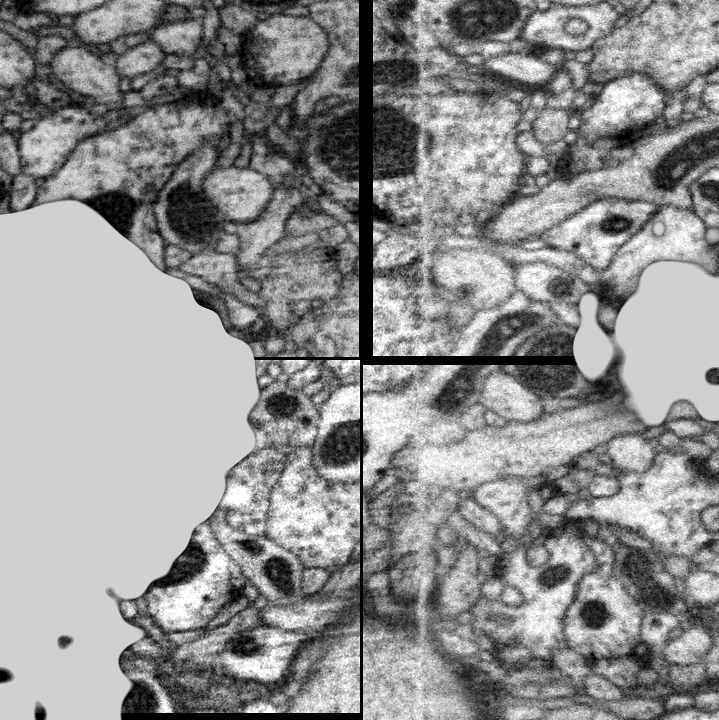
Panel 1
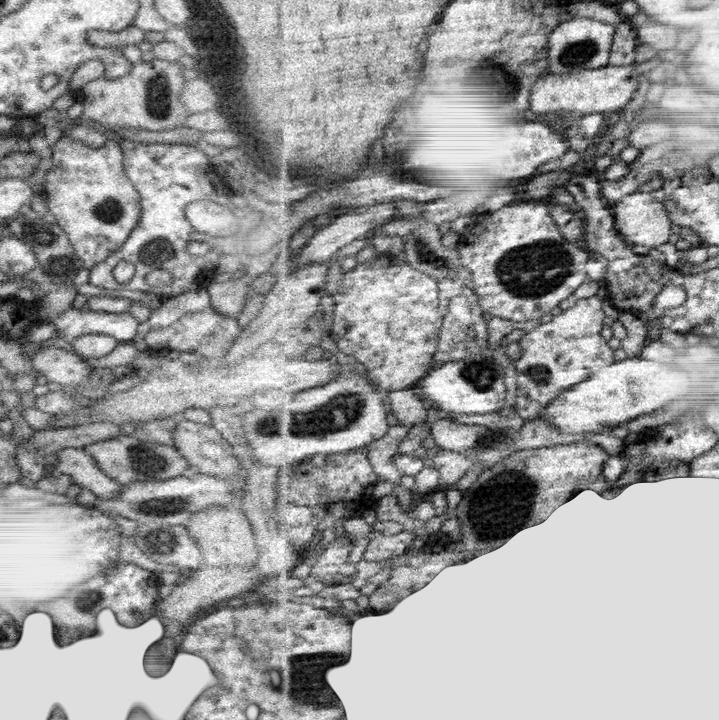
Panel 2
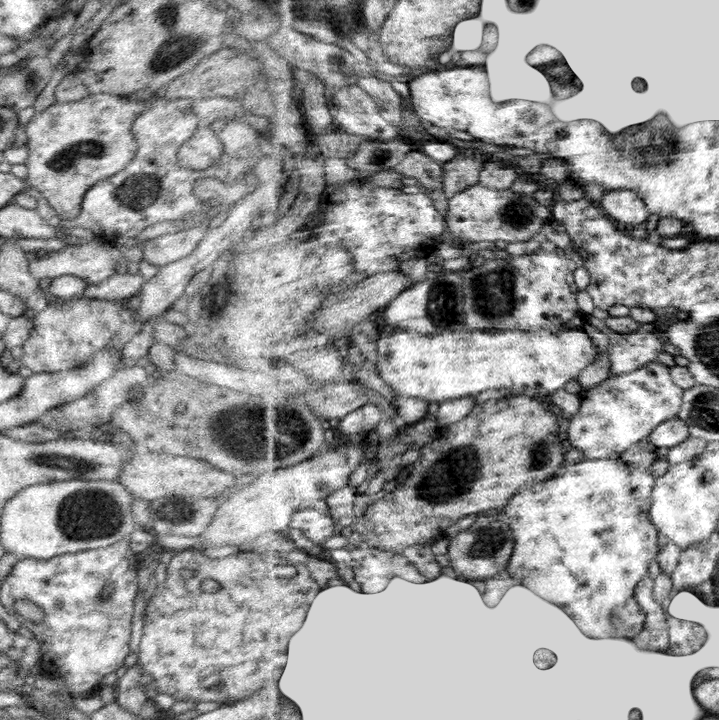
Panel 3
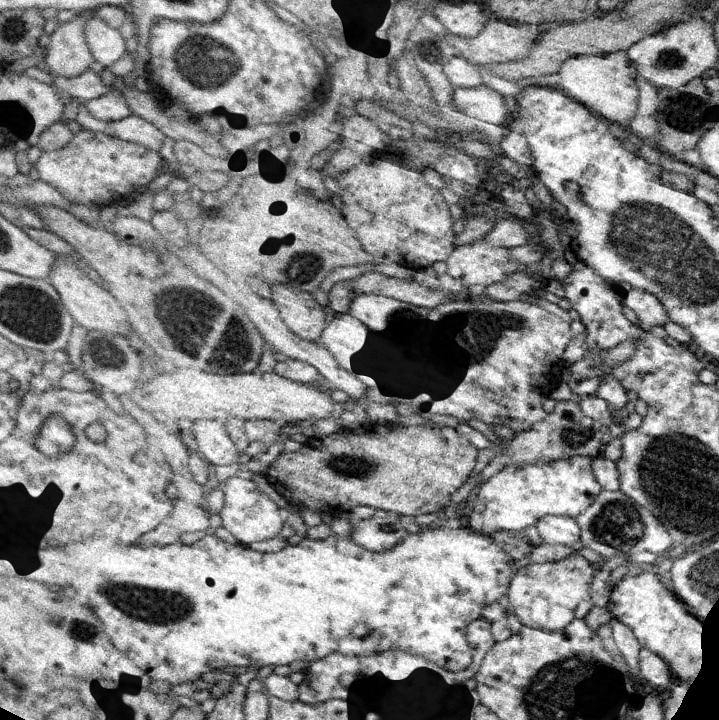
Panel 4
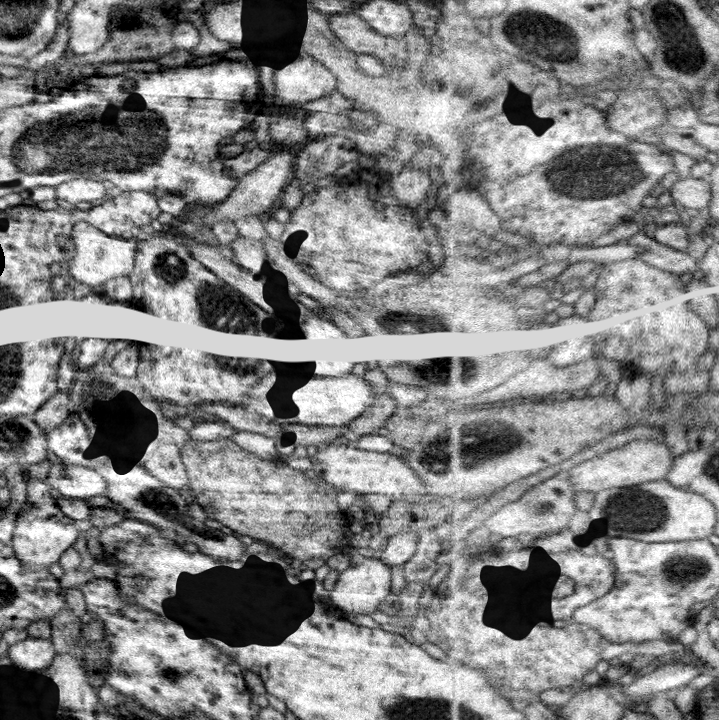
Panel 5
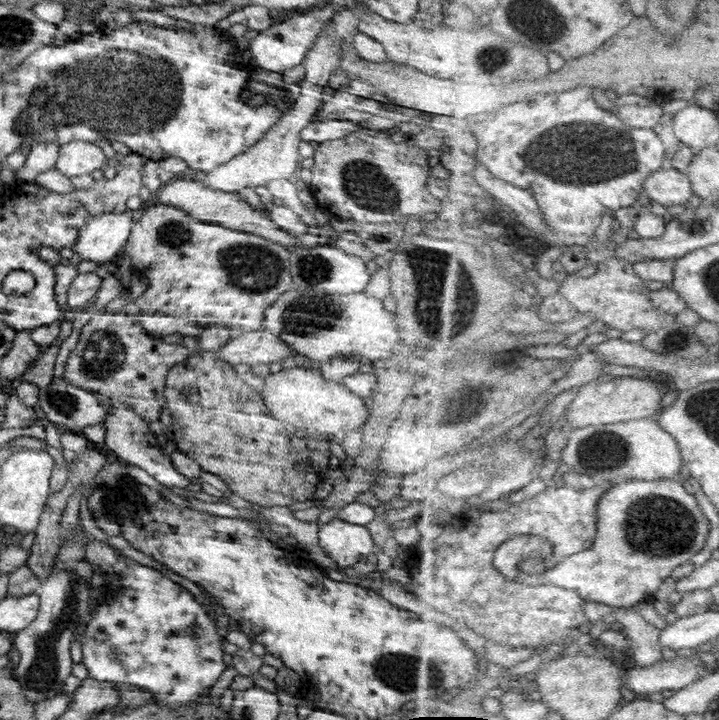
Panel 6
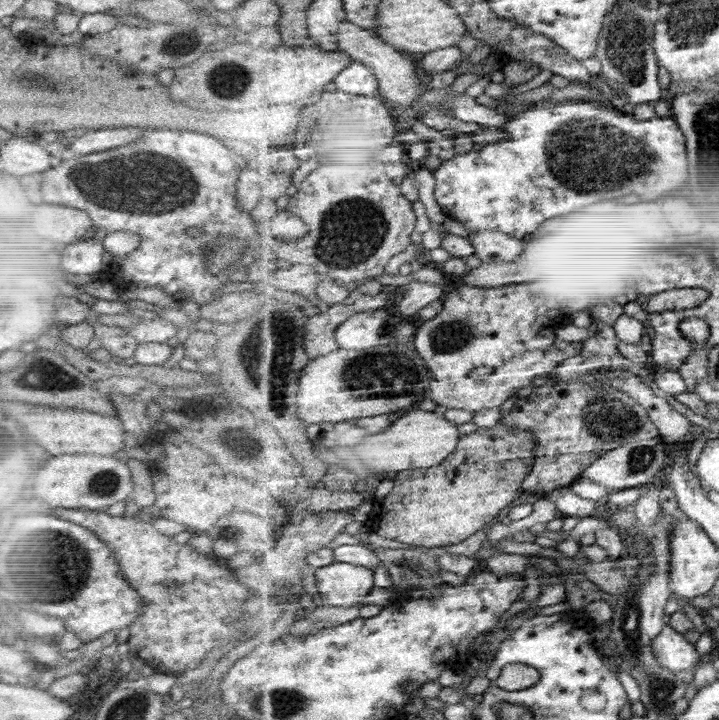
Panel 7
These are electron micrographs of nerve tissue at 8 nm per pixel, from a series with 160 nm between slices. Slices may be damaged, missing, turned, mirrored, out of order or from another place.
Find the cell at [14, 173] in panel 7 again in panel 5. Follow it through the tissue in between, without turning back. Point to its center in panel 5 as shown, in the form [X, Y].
[715, 138]

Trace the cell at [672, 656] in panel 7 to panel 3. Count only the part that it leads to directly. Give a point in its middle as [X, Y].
[718, 697]

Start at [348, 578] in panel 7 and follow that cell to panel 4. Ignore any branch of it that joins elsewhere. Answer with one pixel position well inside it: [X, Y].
[249, 515]

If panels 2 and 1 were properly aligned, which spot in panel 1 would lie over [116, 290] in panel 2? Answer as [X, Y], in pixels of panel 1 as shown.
[588, 543]

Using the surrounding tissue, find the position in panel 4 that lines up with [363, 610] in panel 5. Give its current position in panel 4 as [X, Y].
[231, 530]

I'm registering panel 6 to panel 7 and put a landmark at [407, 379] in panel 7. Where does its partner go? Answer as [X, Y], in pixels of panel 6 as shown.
[304, 321]

